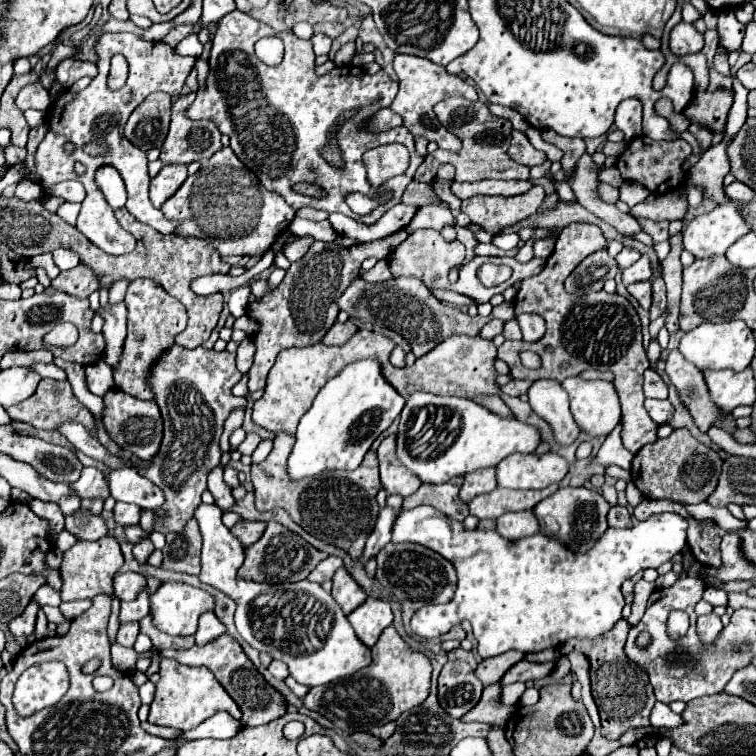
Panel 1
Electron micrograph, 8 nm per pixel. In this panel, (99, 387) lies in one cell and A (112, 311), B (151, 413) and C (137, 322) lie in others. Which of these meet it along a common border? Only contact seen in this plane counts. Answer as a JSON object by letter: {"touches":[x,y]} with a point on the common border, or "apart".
{"A":{"touches":[106,362]},"B":{"touches":[108,391]},"C":{"touches":[112,377]}}

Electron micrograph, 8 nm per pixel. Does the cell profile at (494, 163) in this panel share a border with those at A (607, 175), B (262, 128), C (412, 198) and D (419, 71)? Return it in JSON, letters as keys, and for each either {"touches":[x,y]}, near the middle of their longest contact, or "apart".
{"A":"apart","B":{"touches":[416,168]},"C":{"touches":[420,181]},"D":{"touches":[447,127]}}

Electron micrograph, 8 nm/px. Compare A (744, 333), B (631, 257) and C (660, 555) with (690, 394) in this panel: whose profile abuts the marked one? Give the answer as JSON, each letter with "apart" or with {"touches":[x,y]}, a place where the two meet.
{"A":{"touches":[688,360]},"B":"apart","C":"apart"}

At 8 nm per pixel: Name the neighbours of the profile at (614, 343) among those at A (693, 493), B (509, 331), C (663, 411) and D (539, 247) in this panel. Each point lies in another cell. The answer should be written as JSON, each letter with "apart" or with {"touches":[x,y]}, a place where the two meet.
{"A":{"touches":[645,445]},"B":{"touches":[513,339]},"C":{"touches":[648,413]},"D":{"touches":[553,247]}}

